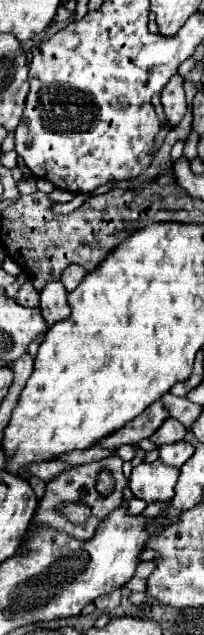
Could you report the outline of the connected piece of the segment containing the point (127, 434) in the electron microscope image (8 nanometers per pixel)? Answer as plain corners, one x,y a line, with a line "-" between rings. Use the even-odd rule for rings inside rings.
158,399
144,413
140,413
140,417
132,419
130,425
124,425
124,429
118,429
110,437
106,437
106,441
100,441
100,447
118,449
120,445
140,443
142,439
148,439
168,417
168,409
164,409
162,399

